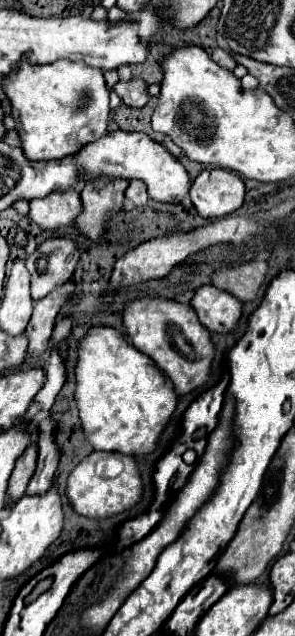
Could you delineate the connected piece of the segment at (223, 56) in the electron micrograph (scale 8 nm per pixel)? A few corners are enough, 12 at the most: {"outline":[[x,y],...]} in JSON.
{"outline":[[219,47],[211,51],[217,65],[233,71],[237,67],[227,51]]}

